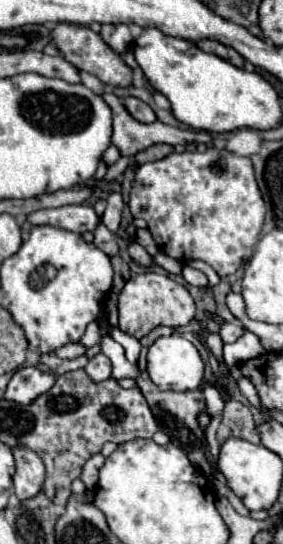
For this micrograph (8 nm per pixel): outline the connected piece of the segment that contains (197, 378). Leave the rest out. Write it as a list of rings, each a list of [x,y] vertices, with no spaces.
[[[168,335],[160,337],[148,349],[148,375],[164,391],[192,391],[202,385],[204,379],[204,363],[200,359],[198,349],[184,339],[182,335]]]

